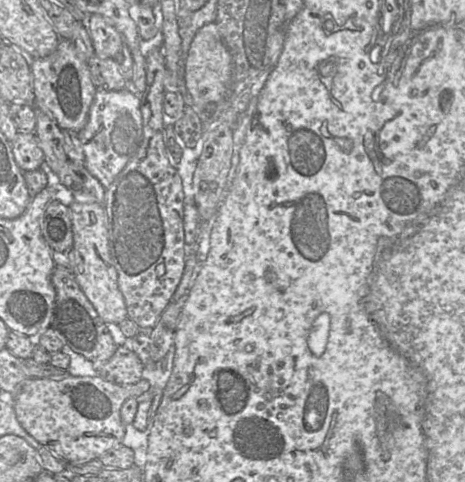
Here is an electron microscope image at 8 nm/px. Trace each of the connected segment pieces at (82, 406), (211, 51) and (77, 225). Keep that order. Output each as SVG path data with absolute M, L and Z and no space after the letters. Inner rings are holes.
M68 375L63 379L29 378L12 397L17 419L27 433L67 462L86 462L98 459L107 450L122 444L126 424L121 419L121 407L128 398L137 398L149 388L150 383L145 378L135 384L121 385L100 376Z
M216 24L204 25L197 31L185 62L185 85L193 108L204 109L207 105L217 105L222 101L227 96L231 74L232 59Z
M78 203L70 206L73 231L71 269L80 288L105 323L119 324L128 317L124 296L119 289L108 239L107 215L104 204Z

